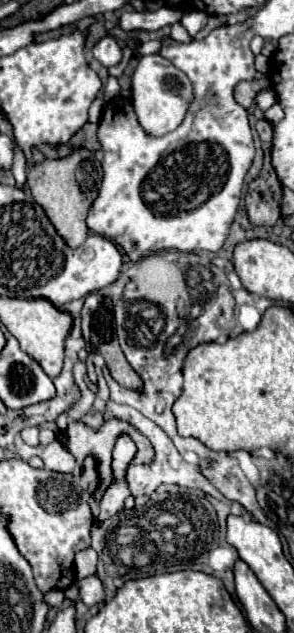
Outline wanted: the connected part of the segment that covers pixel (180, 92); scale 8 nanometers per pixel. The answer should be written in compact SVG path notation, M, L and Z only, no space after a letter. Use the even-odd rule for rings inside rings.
M161 54L141 56L133 74L133 106L137 112L139 124L151 136L163 136L167 132L173 132L183 122L191 100L193 100L193 86L181 70L177 70Z

